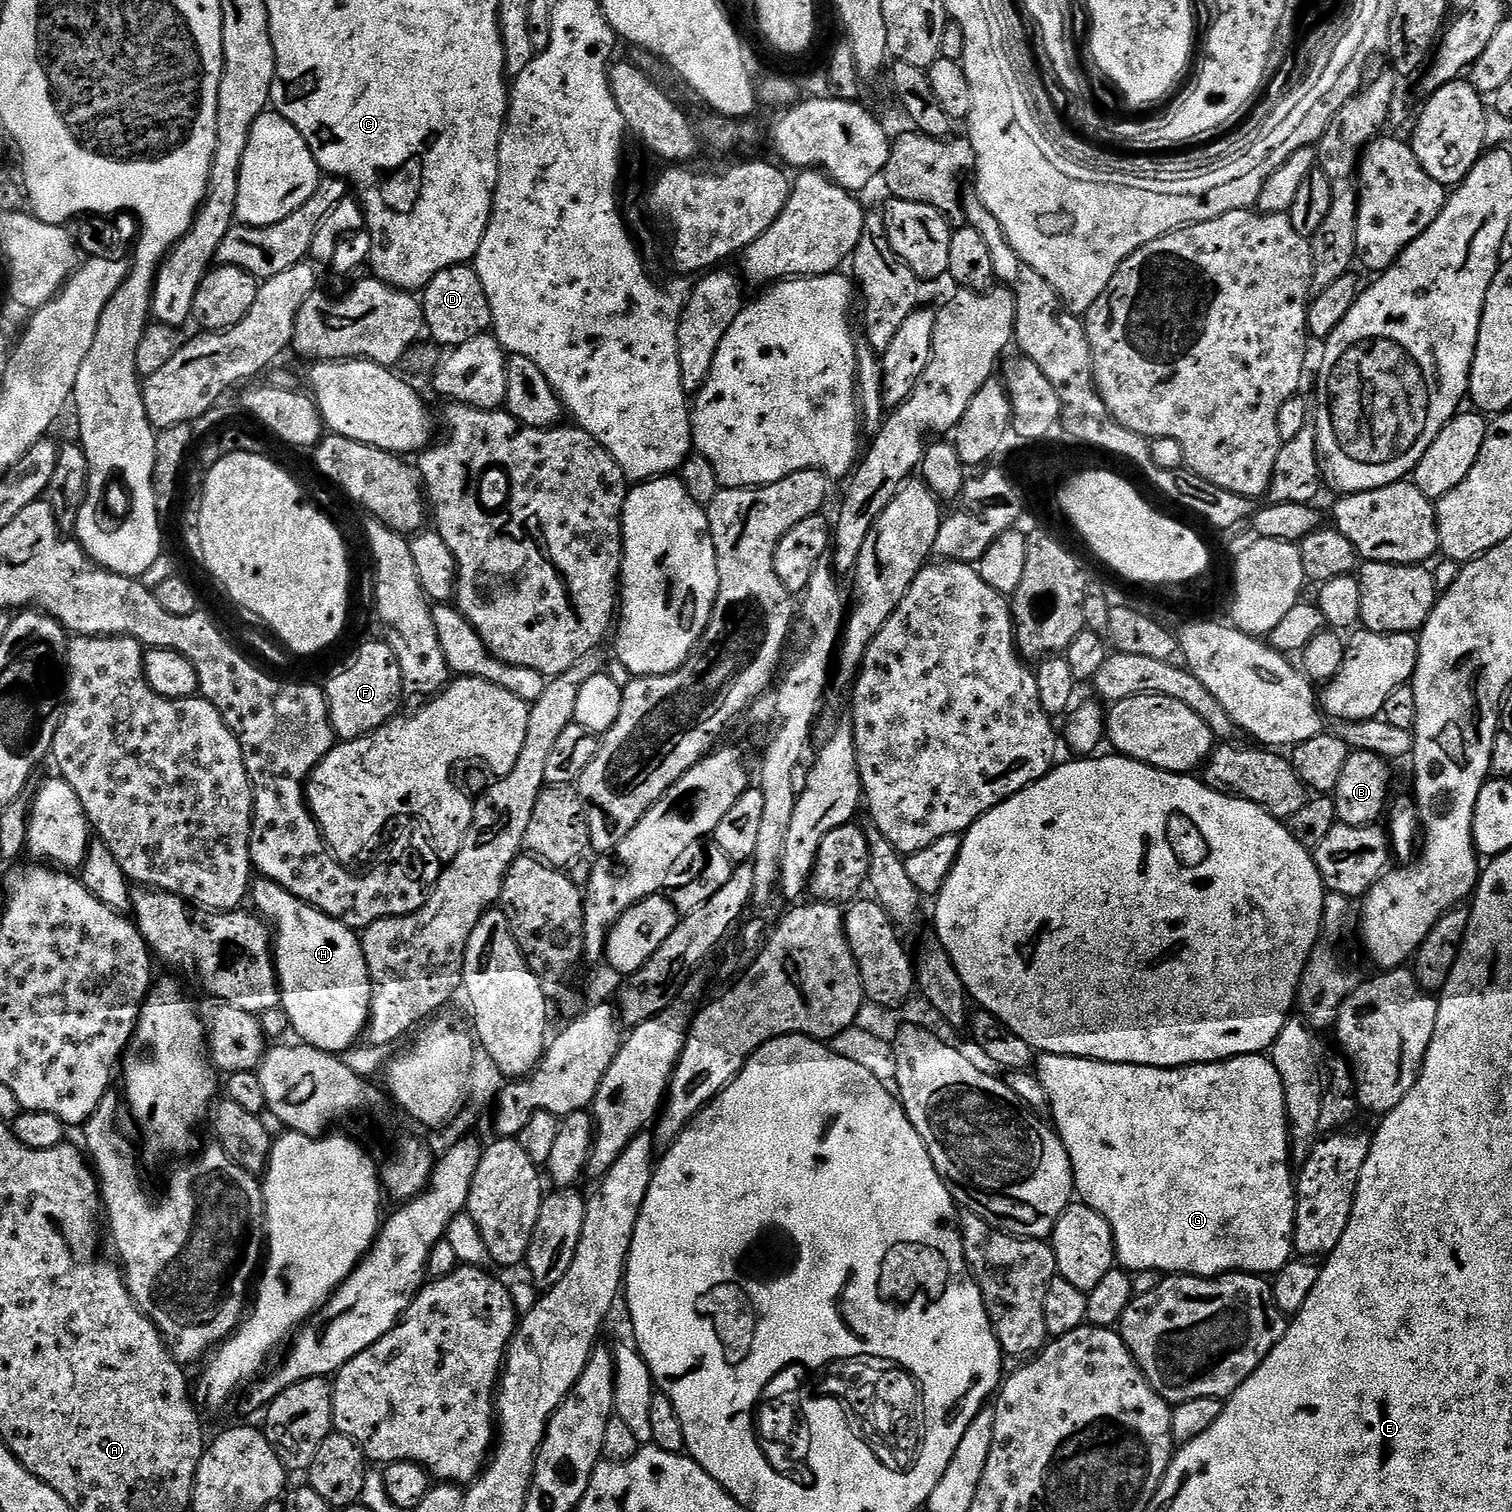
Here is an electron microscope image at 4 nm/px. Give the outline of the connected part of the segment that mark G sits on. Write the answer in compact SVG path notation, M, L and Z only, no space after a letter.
M1045 1052L1035 1057L1034 1072L1039 1076L1048 1095L1052 1107L1050 1120L1054 1131L1066 1146L1072 1177L1076 1183L1075 1195L1095 1212L1102 1214L1102 1218L1106 1218L1116 1243L1119 1267L1132 1274L1160 1272L1159 1274L1222 1276L1225 1272L1234 1271L1274 1274L1293 1259L1296 1180L1288 1150L1286 1098L1282 1094L1282 1078L1278 1078L1278 1070L1274 1070L1267 1055L1236 1056L1233 1060L1219 1060L1216 1064L1188 1064L1185 1068L1151 1068Z

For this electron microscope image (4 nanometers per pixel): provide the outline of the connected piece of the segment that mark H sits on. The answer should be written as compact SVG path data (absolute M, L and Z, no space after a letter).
M257 879L251 885L250 900L251 903L256 903L255 911L270 922L274 929L274 959L276 977L280 979L280 1003L289 1018L291 1031L296 1031L303 1043L318 1050L344 1054L359 1036L361 1039L362 1033L367 1029L372 997L372 983L360 945L360 936L342 922L299 900L273 880Z

